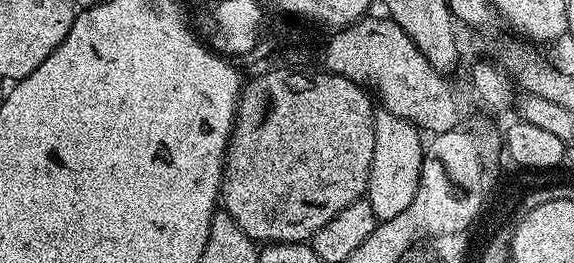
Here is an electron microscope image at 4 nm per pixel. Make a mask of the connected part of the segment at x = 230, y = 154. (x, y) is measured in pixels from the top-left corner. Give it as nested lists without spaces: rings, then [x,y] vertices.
[[[287,67],[255,75],[252,83],[242,88],[235,130],[227,146],[221,188],[222,210],[227,211],[241,229],[245,229],[250,239],[263,245],[307,243],[317,229],[333,221],[345,205],[353,205],[353,201],[367,194],[373,162],[376,110],[371,105],[372,96],[360,84],[333,75],[326,69],[305,70]]]

